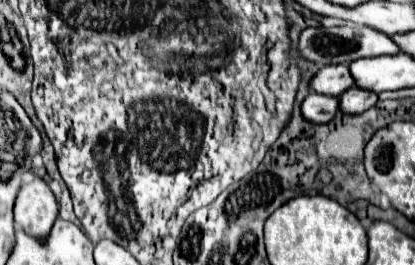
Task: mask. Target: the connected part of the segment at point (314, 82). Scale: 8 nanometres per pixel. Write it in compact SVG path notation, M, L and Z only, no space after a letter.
M346 66L320 68L308 84L310 92L324 94L324 96L340 96L342 92L346 92L346 88L352 86L354 80L350 80L350 72L346 72Z

